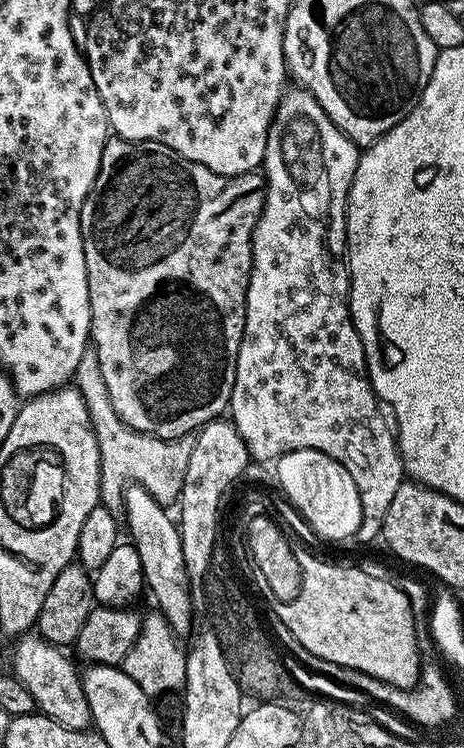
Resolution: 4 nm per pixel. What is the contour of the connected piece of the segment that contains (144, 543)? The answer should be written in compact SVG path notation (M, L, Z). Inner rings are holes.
M131 483L124 490L124 506L122 520L126 532L130 535L130 543L138 550L138 558L142 558L142 570L147 591L152 591L156 599L155 607L170 622L177 634L191 633L192 628L192 588L184 569L182 558L182 538L177 521L168 517L169 509L159 504L140 484ZM192 628L192 629L191 629Z

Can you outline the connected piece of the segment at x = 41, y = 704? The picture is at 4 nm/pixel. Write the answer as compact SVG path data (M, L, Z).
M25 634L15 641L16 649L12 652L12 668L11 675L15 676L18 682L22 682L22 686L26 686L26 690L30 690L30 696L34 698L36 707L43 715L48 716L51 720L57 720L62 726L73 728L79 732L85 731L92 724L92 711L90 710L90 702L86 702L86 694L84 693L84 681L81 673L76 672L76 668L72 665L72 660L67 656L63 647L54 645L44 639L39 634Z

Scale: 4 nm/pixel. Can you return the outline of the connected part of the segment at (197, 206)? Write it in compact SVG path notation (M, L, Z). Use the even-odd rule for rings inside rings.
M110 138L104 144L98 178L94 178L94 186L82 206L80 219L92 315L90 344L98 354L102 379L106 382L106 394L110 394L110 402L118 418L122 418L122 422L136 432L145 432L160 440L178 440L229 411L236 381L238 350L246 322L246 294L252 273L252 231L264 209L265 198L266 181L259 171L237 176L214 174L214 170L198 162L190 162L190 158L170 150L170 146L162 146L162 142Z

